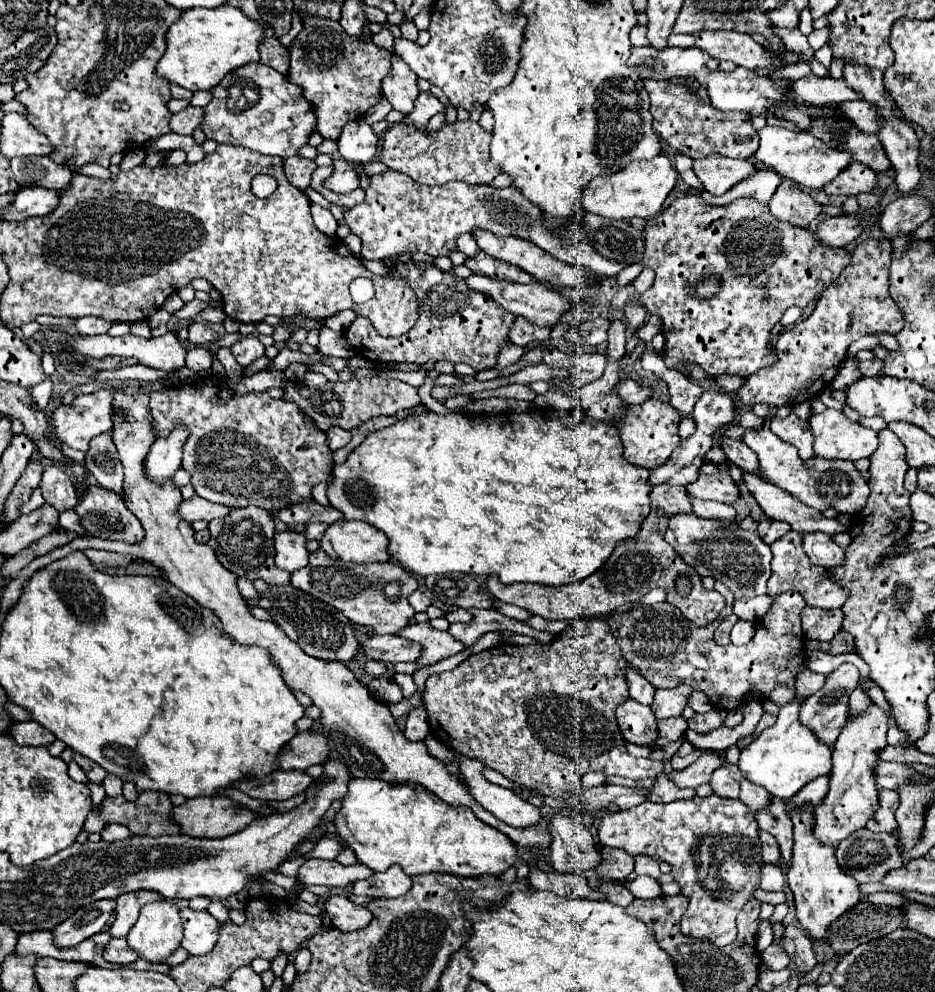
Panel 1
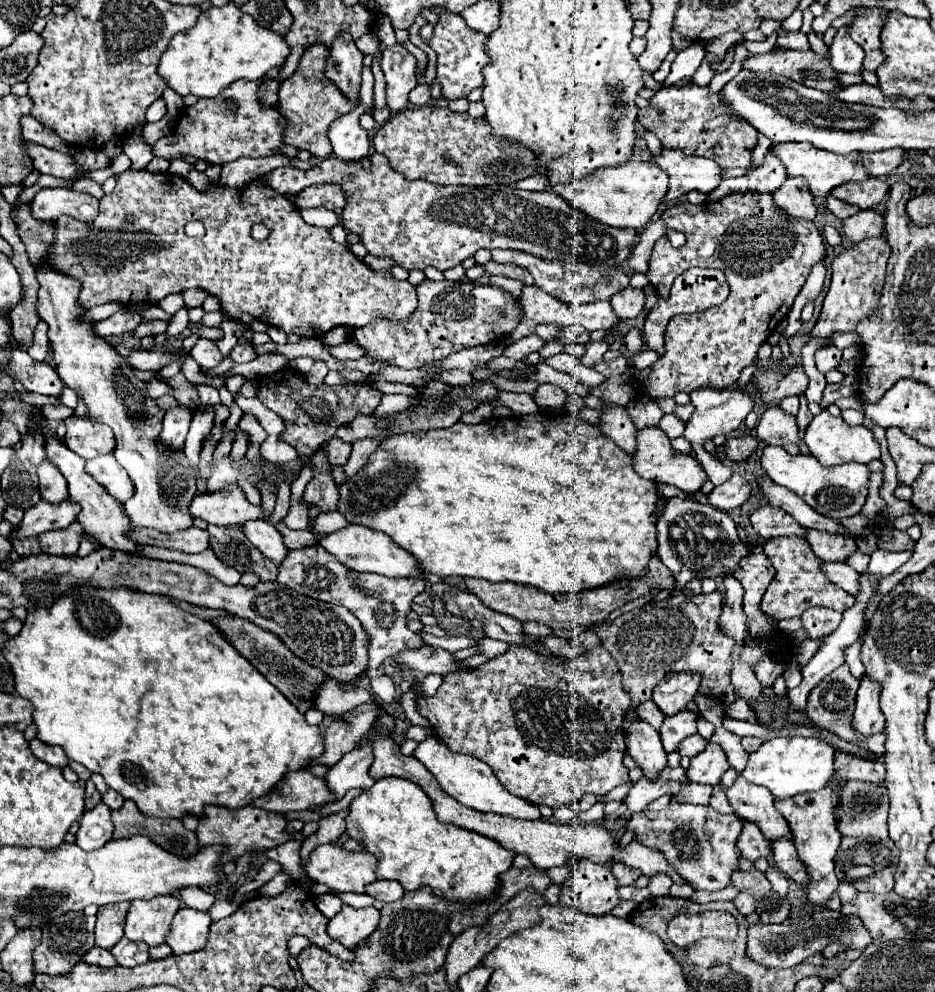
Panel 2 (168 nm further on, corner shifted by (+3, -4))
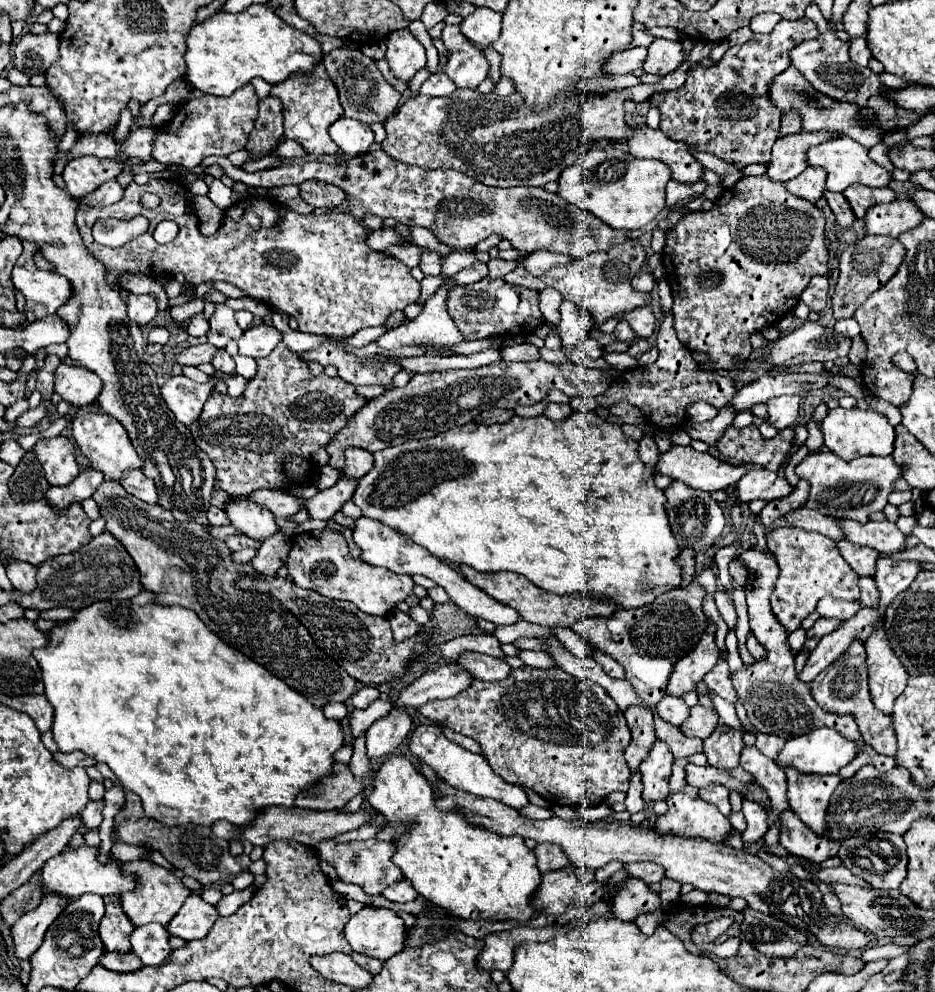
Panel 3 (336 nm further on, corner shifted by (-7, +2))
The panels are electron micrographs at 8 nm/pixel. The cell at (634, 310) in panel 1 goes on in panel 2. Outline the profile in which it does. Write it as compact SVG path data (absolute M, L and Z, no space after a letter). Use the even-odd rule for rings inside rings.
M627 286L625 290L617 292L613 298L611 298L611 306L615 310L615 314L623 320L631 320L631 318L637 318L637 314L643 310L643 302L645 300L645 294L643 290L637 290L637 288L631 288Z

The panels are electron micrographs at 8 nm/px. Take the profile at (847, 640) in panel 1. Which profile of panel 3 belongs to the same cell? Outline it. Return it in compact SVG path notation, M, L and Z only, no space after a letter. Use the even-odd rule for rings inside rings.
M823 727L787 740L777 756L779 766L793 766L809 774L837 774L843 766L817 766L811 762L851 762L857 756L857 744L845 740L836 730Z

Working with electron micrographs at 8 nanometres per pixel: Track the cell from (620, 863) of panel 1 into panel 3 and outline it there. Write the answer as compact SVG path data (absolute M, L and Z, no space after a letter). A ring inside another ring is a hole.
M633 862L633 864L625 864L625 868L629 870L629 874L633 878L639 878L647 884L661 882L665 878L663 868L659 868L659 864L655 864L655 862Z

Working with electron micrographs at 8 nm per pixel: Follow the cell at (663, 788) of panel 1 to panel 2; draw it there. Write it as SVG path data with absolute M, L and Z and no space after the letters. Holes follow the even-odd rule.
M685 784L675 796L671 796L671 800L677 802L687 802L687 804L707 804L711 796L711 786L703 786L703 784Z

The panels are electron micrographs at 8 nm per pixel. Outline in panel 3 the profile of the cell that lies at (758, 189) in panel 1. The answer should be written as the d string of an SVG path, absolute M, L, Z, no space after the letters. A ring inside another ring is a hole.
M801 132L795 136L779 138L773 148L773 158L767 164L767 174L771 180L789 182L791 178L799 176L809 164L807 164L807 148L841 138L831 136L831 132Z

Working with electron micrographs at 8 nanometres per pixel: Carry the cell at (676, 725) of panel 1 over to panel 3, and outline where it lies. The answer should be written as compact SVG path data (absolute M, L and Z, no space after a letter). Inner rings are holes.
M697 704L697 706L691 708L689 718L679 728L685 736L695 736L695 738L705 740L707 736L711 736L711 732L717 728L717 724L719 724L717 712Z

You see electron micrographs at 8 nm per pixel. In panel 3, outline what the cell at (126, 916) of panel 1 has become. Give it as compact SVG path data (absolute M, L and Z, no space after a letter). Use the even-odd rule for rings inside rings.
M113 898L105 906L105 916L99 924L99 936L103 938L105 952L129 952L129 934L133 932L131 920L127 920L125 912L121 910L121 902Z

